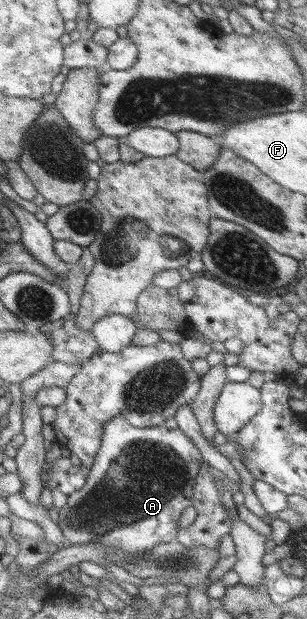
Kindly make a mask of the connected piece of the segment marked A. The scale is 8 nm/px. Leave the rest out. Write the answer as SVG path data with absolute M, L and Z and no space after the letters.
M122 415L109 420L103 426L101 445L94 458L94 465L87 474L84 486L68 497L68 502L59 508L61 528L66 543L105 546L107 562L113 564L117 552L122 549L136 556L143 555L159 542L170 542L178 534L178 520L188 506L192 506L194 481L204 463L202 454L190 437L181 430L166 426L138 428L131 425Z

